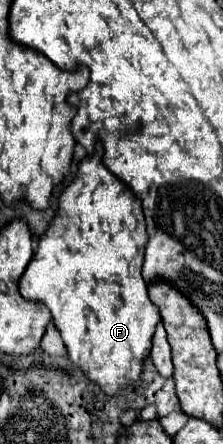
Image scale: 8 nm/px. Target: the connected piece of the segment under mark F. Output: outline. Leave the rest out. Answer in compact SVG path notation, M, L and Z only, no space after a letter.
M97 146L91 156L79 162L75 178L59 194L57 214L39 238L37 250L19 280L19 290L23 298L43 302L49 308L67 346L69 360L97 382L103 392L117 394L127 384L141 380L141 362L151 348L151 338L161 316L149 300L147 284L141 276L147 244L141 200L103 166L101 158L103 150Z

